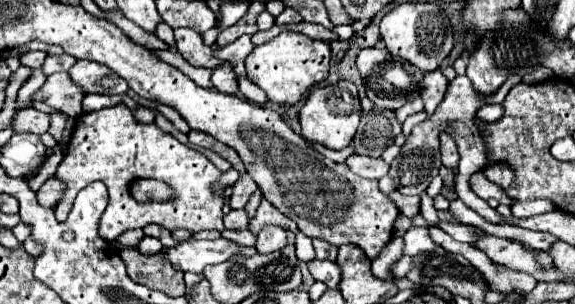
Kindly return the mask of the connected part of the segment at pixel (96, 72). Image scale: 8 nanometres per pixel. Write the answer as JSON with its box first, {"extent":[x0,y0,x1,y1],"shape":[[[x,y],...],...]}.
{"extent":[69,61,127,93],"shape":[[[77,61],[69,69],[69,77],[75,83],[79,83],[85,93],[105,93],[105,87],[101,85],[101,81],[105,77],[111,77],[115,81],[115,87],[107,89],[107,93],[125,93],[127,91],[127,83],[123,79],[119,79],[109,67],[103,67],[99,63],[91,63],[91,61]]]}

